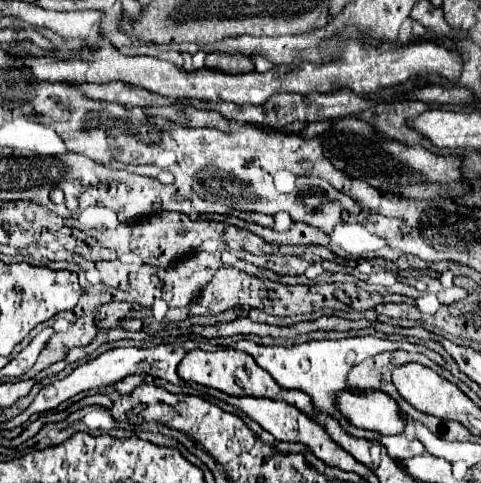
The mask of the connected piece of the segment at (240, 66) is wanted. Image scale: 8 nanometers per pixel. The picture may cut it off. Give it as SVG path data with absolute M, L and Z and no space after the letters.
M208 53L204 67L218 69L218 71L230 73L230 75L254 71L254 63L248 57L244 57L244 55L220 55L220 53Z

